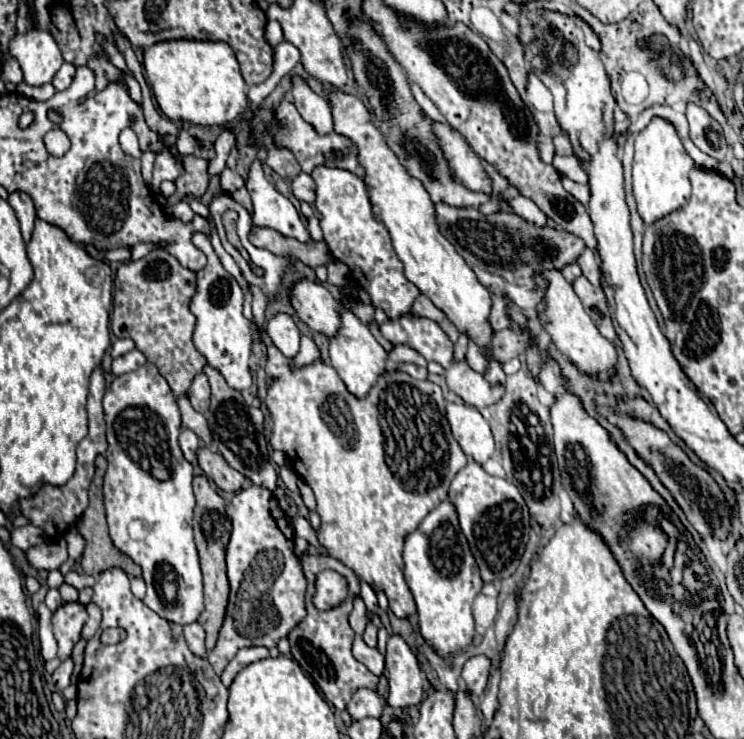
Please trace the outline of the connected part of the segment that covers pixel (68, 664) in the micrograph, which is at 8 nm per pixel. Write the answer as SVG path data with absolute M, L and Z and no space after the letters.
M65 659L53 673L53 683L57 689L65 689L69 685L69 679L71 679L71 673L73 673L73 661L71 659Z

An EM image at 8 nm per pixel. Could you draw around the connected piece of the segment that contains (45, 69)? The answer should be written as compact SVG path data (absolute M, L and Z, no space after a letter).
M31 29L25 35L17 33L9 49L23 69L25 83L31 87L51 83L59 71L59 65L63 65L61 51L47 31Z

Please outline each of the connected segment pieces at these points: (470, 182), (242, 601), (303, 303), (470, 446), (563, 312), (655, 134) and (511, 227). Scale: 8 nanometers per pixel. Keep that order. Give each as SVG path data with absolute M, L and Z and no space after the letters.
M433 123L433 129L441 139L445 157L449 159L449 163L455 171L455 177L459 181L463 181L473 191L491 193L491 179L485 175L483 167L479 165L477 155L467 145L467 141L455 129L451 129L449 125Z
M249 485L235 493L227 505L233 531L227 545L227 575L231 583L231 597L223 629L215 649L207 655L215 673L221 675L227 663L241 647L263 645L275 647L281 637L305 617L305 577L291 547L291 539L283 535L289 521L281 513L275 495L259 485Z
M303 279L291 291L293 307L301 321L325 337L339 333L339 301L321 283Z
M447 403L447 421L465 455L473 457L481 465L493 455L495 441L491 427L475 407L465 403Z
M547 271L545 277L549 279L549 289L545 293L545 299L537 305L539 309L539 319L543 323L543 327L547 329L549 337L553 339L553 343L557 345L557 349L569 359L573 361L579 369L587 371L587 373L605 373L609 375L615 367L615 347L597 331L597 327L593 325L593 321L589 319L589 315L585 313L579 297L575 295L573 287L563 279L563 275L559 271Z
M653 119L635 139L635 159L633 159L633 195L637 199L637 211L645 225L667 217L675 209L683 209L691 197L689 171L693 169L693 159L681 145L671 123L665 119Z
M445 203L435 205L435 219L441 233L451 241L457 253L465 259L465 263L473 269L477 279L495 295L503 295L507 301L519 305L529 311L539 301L539 293L535 293L535 265L543 265L543 269L559 269L565 265L577 263L585 245L573 233L567 233L561 227L539 227L535 223L525 221L517 213L491 213L483 215L477 209L457 209Z

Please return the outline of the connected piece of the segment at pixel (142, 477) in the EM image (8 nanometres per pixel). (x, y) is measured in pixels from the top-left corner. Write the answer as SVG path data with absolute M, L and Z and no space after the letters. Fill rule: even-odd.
M145 363L135 371L115 377L115 381L111 383L111 387L103 397L103 409L105 409L107 443L109 443L105 453L109 467L105 473L103 497L105 497L111 541L123 555L131 557L143 569L143 579L147 583L147 595L143 599L145 605L167 621L179 625L193 623L204 609L203 581L201 581L201 569L199 569L199 559L197 559L193 529L191 529L193 507L195 507L195 495L191 487L193 465L183 457L177 441L181 433L181 419L179 419L175 395L171 393L167 381L159 375L157 367ZM135 519L141 519L147 527L147 535L141 539L133 539L129 533L129 523Z

